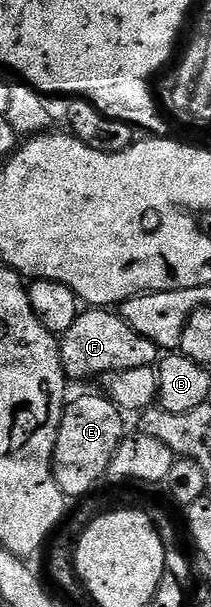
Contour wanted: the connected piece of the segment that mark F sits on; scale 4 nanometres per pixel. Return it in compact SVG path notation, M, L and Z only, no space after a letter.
M89 308L78 313L75 324L60 335L61 363L66 375L73 378L97 378L118 370L153 366L158 361L157 345L147 336L139 336L121 319L120 313L109 308Z

